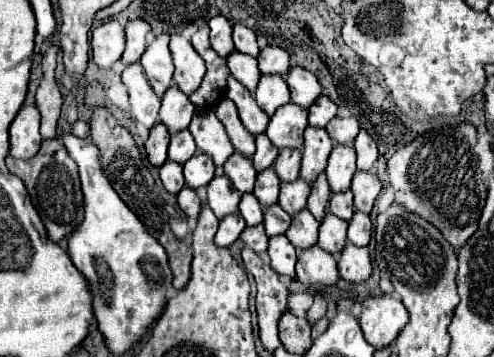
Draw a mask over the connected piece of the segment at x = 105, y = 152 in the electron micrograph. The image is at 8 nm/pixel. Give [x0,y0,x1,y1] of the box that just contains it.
[90,108,192,290]

